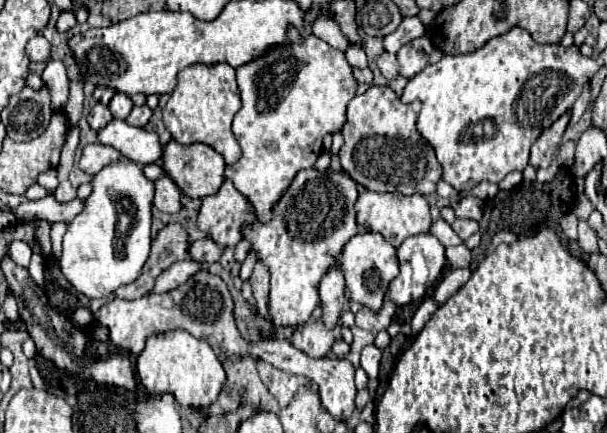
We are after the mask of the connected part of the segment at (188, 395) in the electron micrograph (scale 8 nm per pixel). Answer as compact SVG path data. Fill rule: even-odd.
M180 328L150 336L146 340L144 350L138 356L136 370L138 370L140 382L148 392L152 394L170 392L174 394L180 406L198 406L198 408L210 406L218 398L226 380L224 368L216 358L214 350L208 346L208 342Z

